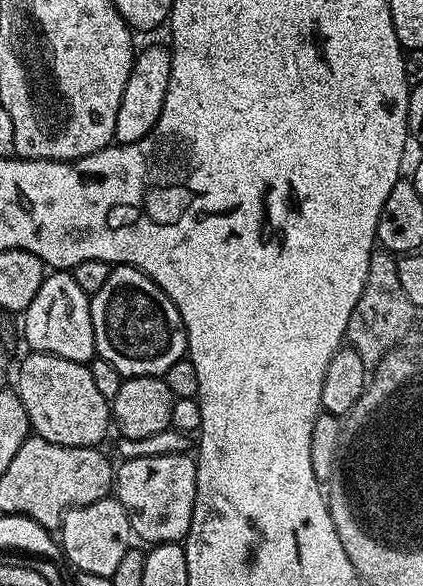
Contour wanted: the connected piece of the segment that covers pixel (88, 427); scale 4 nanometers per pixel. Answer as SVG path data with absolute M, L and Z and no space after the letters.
M27 352L27 357L18 365L18 398L28 411L31 430L37 436L64 447L101 446L106 432L112 429L111 402L100 395L92 379L89 364L60 359L51 353Z

